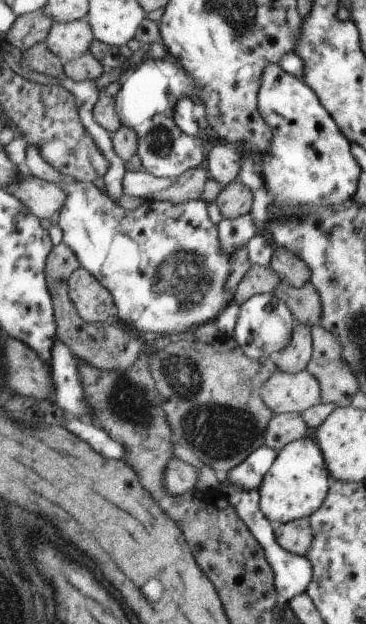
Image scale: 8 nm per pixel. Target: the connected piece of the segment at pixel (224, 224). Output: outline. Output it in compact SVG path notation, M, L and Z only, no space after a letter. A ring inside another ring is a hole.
M244 214L244 216L238 216L234 220L226 220L221 218L217 224L218 237L220 246L224 252L232 254L232 262L234 262L233 255L235 252L246 246L246 242L257 234L254 222L252 222L252 216L250 214Z

